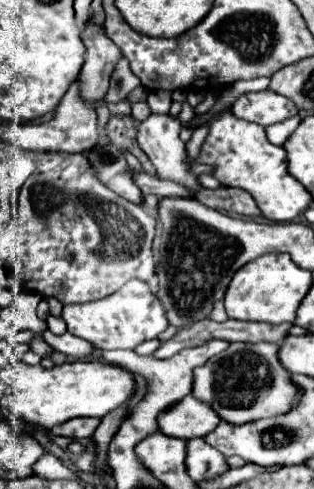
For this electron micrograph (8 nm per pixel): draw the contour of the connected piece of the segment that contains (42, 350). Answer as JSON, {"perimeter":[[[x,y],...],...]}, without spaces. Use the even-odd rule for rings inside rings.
{"perimeter":[[[34,335],[34,339],[30,341],[30,351],[34,351],[38,357],[50,357],[54,353],[54,349],[42,339],[42,335]]]}

